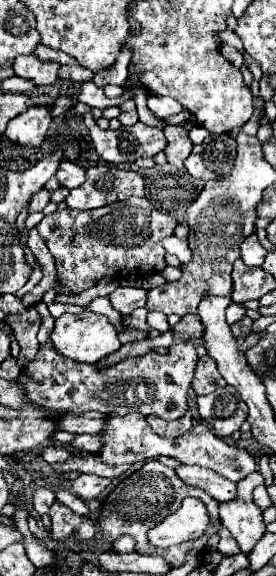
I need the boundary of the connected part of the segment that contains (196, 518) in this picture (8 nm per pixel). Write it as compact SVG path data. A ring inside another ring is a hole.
M185 498L181 508L169 514L161 524L149 530L149 542L155 548L169 548L203 536L209 524L209 514L197 498Z

